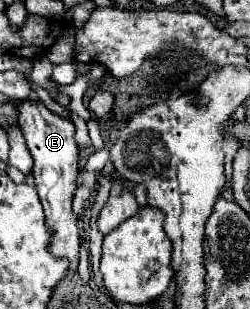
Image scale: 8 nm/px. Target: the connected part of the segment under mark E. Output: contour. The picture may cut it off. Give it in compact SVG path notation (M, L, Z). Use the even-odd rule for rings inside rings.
M23 99L17 103L19 109L19 127L23 129L27 147L33 155L33 177L35 177L35 187L39 191L39 199L45 209L47 217L47 227L53 229L53 239L51 239L51 253L57 257L67 257L71 261L71 273L77 269L79 263L79 227L77 227L77 217L73 215L71 201L75 193L75 177L77 177L77 155L79 147L75 141L75 125L71 119L61 117L45 107L43 101L39 99Z

